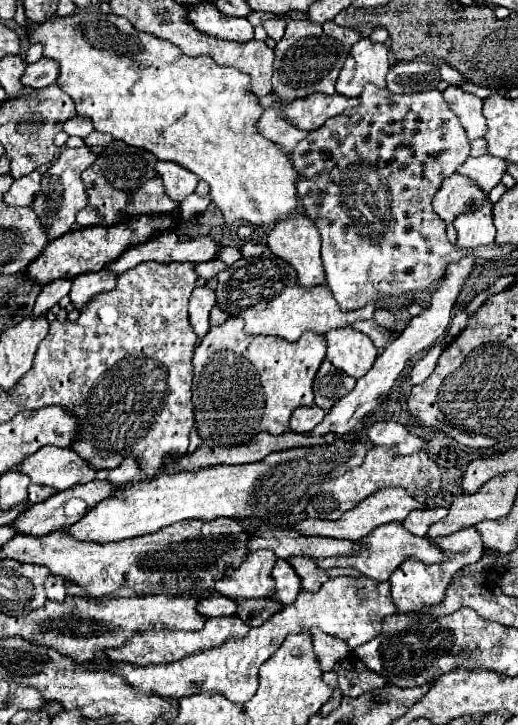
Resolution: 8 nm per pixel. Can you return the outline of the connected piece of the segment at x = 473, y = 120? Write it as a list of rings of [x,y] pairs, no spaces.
[[[448,86],[442,92],[450,110],[458,116],[470,140],[484,136],[484,116],[482,116],[482,98],[464,92],[460,86]]]

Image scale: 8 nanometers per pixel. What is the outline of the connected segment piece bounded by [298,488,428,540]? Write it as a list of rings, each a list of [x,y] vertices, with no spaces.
[[[384,488],[384,490],[378,490],[376,494],[368,496],[364,502],[360,502],[358,506],[354,506],[354,510],[348,510],[348,514],[342,514],[340,520],[320,520],[320,518],[314,518],[314,520],[304,520],[298,524],[298,530],[308,534],[308,536],[322,536],[322,538],[338,538],[338,540],[360,540],[364,538],[366,534],[370,534],[374,528],[378,528],[380,524],[388,524],[388,522],[404,522],[404,518],[412,512],[412,510],[418,510],[418,508],[428,508],[424,506],[422,502],[414,500],[412,496],[406,494],[406,490],[400,490],[400,488]]]

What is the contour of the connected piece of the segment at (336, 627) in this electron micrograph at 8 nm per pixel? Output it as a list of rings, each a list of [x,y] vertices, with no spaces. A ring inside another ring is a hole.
[[[340,576],[324,582],[316,594],[300,590],[294,604],[284,606],[260,628],[250,628],[250,632],[240,638],[228,638],[222,646],[212,650],[190,654],[172,664],[134,666],[126,662],[108,662],[102,664],[102,668],[122,674],[136,690],[156,692],[172,700],[192,696],[202,690],[220,690],[230,702],[248,702],[258,688],[258,668],[282,646],[288,632],[308,632],[310,628],[320,628],[336,638],[342,638],[350,648],[356,648],[380,632],[382,618],[388,614],[396,614],[388,582]]]

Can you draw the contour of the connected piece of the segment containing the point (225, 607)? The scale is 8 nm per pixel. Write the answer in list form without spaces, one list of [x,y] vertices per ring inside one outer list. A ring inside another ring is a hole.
[[[200,598],[196,604],[198,614],[202,614],[204,618],[214,618],[214,616],[234,616],[236,610],[236,602],[230,598]]]

